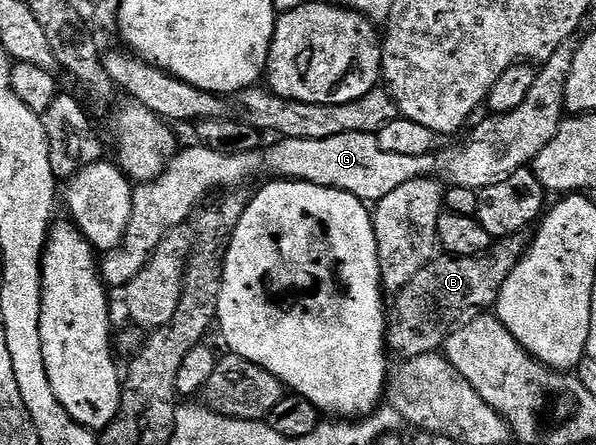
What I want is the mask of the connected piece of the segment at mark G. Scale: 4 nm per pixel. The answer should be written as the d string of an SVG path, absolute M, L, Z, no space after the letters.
M567 43L561 45L553 55L548 58L547 61L537 70L534 82L532 83L532 91L528 91L528 99L524 99L524 103L520 103L520 107L516 107L516 111L508 111L501 115L487 116L487 121L482 121L474 130L469 130L470 138L466 141L466 146L463 149L450 149L447 153L435 152L433 155L427 155L424 157L417 157L416 155L392 155L392 151L383 151L378 142L377 136L373 133L345 133L344 135L331 135L328 139L288 139L283 137L275 140L275 145L267 144L265 148L253 149L247 153L241 153L240 155L220 155L220 151L208 151L208 147L199 145L197 143L191 144L191 149L186 147L179 148L178 152L174 154L174 158L168 162L165 171L160 174L156 179L151 181L144 181L135 184L132 189L132 215L128 219L128 225L126 227L126 233L122 237L121 243L118 248L107 252L106 258L101 258L100 261L100 276L107 286L111 290L121 290L129 281L136 279L136 275L140 273L142 268L150 262L150 258L154 256L156 247L162 240L168 236L169 233L175 232L179 227L185 226L189 222L192 214L209 198L211 195L217 194L219 191L230 191L235 187L242 187L245 181L250 181L253 177L266 177L262 179L281 179L283 181L303 181L304 183L316 183L320 187L332 187L333 189L339 189L344 191L348 195L356 195L356 199L367 203L376 203L380 199L384 199L384 195L388 195L392 191L396 191L396 187L404 187L404 183L412 183L412 179L417 177L435 177L437 180L445 183L447 186L456 187L468 187L469 189L477 189L479 191L492 187L492 183L500 183L504 179L508 179L508 175L512 175L516 171L527 168L535 159L540 155L540 151L544 151L544 147L548 147L548 143L552 143L552 139L556 135L556 131L561 127L564 120L564 106L566 100L564 99L564 87L568 83L568 71L572 69L572 59L574 58L575 46Z

